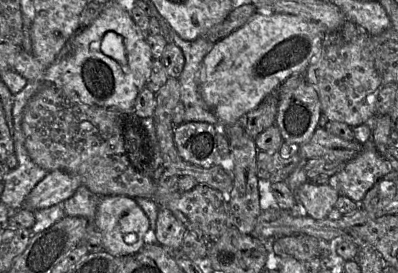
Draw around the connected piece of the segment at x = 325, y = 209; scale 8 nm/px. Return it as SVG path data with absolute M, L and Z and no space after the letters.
M309 181L300 186L297 194L302 211L316 220L333 216L340 196L339 191L330 184L315 185Z

